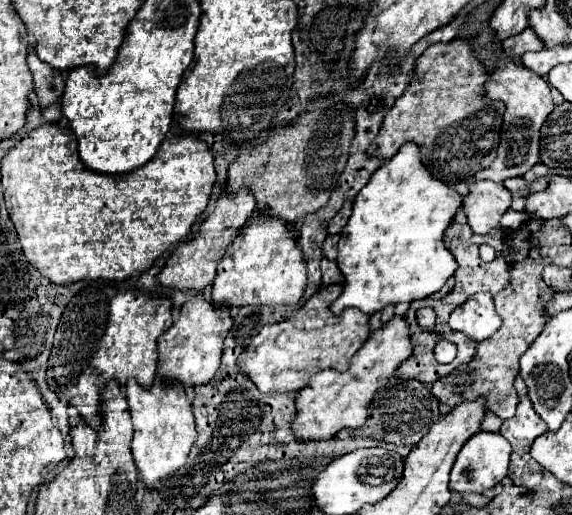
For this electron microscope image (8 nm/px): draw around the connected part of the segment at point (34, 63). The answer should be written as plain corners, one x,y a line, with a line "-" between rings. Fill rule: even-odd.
33,47
29,49
27,65
33,73
33,85
35,85
35,95
39,99
39,105
47,107
47,105
57,103
63,93
63,87
65,87
65,79
61,75
61,71
53,69
47,63
41,63

